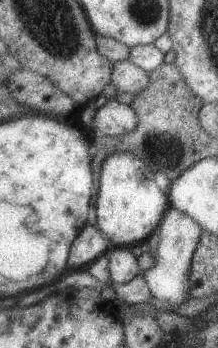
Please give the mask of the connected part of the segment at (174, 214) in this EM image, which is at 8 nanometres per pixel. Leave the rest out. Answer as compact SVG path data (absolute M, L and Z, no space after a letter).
M172 207L166 210L157 225L156 234L159 236L159 242L155 251L155 264L151 268L140 271L152 298L171 304L182 303L189 298L190 262L202 232L202 228L189 215Z

